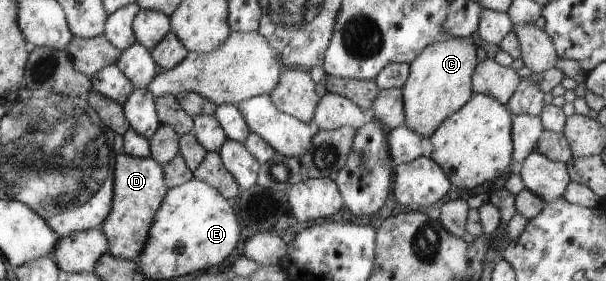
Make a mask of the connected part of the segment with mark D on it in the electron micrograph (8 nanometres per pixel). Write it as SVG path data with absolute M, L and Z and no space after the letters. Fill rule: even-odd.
M126 153L116 156L113 208L105 222L97 227L100 232L105 233L111 255L136 261L145 247L154 217L169 189L165 181L164 166L158 164L153 157L133 157Z

